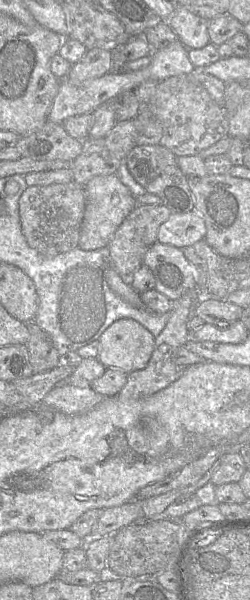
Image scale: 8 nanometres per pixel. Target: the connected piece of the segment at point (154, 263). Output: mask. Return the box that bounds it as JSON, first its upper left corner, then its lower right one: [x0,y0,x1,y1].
[142,241,197,301]

